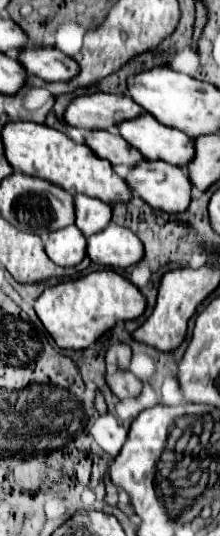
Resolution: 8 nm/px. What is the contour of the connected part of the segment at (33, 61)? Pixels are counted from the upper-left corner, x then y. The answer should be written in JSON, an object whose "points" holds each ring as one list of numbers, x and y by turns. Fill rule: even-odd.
{"points":[[26,47,18,59,30,75,44,81,72,81,80,67,78,63,52,47]]}

